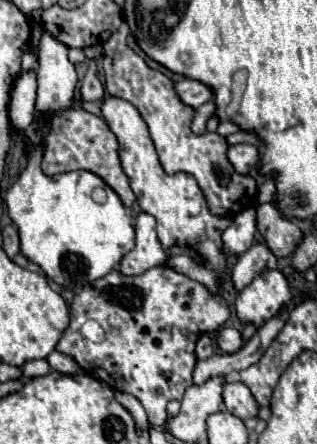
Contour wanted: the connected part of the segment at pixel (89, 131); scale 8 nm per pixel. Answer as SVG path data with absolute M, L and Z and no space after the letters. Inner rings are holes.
M72 107L68 111L64 111L62 115L56 115L50 119L50 133L44 141L42 171L48 173L48 177L54 177L56 173L68 173L68 171L76 171L76 169L86 169L86 171L102 177L106 181L106 185L110 185L116 191L116 195L122 199L122 203L126 207L132 207L132 203L136 201L136 197L128 185L128 177L124 175L124 171L120 167L118 141L116 141L114 133L110 131L110 127L106 125L106 121L84 109Z

